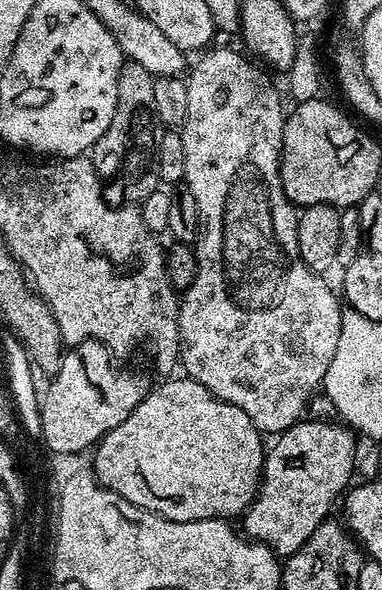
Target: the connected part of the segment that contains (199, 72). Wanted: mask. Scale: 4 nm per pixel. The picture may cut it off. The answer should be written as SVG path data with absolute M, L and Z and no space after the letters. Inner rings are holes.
M216 47L206 50L200 56L202 59L194 65L193 72L191 72L192 67L188 72L187 117L179 128L183 141L183 157L187 160L183 183L195 197L195 205L199 205L199 221L201 222L199 234L195 240L197 272L191 285L180 296L177 308L179 356L181 355L181 363L185 366L184 374L188 378L199 381L199 385L206 387L217 399L243 409L243 413L251 417L258 431L266 436L276 437L291 425L302 422L315 392L324 384L327 365L331 365L331 357L335 357L335 348L339 345L343 303L338 292L336 295L329 288L329 283L325 280L326 276L310 269L299 253L299 237L297 236L299 211L287 197L281 180L281 146L287 114L280 108L282 92L277 92L276 85L264 75L266 72L248 54L240 55L229 47Z

